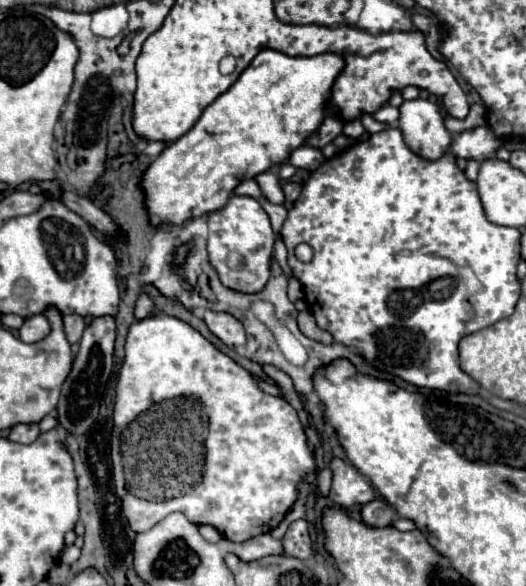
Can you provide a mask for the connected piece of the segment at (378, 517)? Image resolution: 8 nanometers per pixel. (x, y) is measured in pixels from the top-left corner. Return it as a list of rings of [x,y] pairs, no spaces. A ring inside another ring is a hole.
[[[377,499],[377,501],[371,501],[369,505],[363,505],[361,515],[363,515],[363,523],[369,527],[389,527],[393,525],[395,509],[385,501]]]

